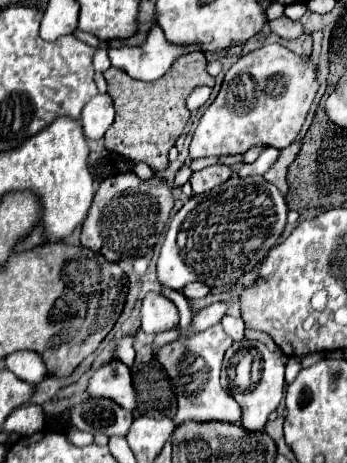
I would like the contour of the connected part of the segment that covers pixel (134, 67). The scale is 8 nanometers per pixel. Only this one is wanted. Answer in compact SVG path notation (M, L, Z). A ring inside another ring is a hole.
M152 26L142 46L110 48L108 56L114 68L124 70L128 76L136 80L158 80L162 74L168 72L168 68L174 64L176 58L200 50L202 46L198 42L194 44L166 42L162 28Z

